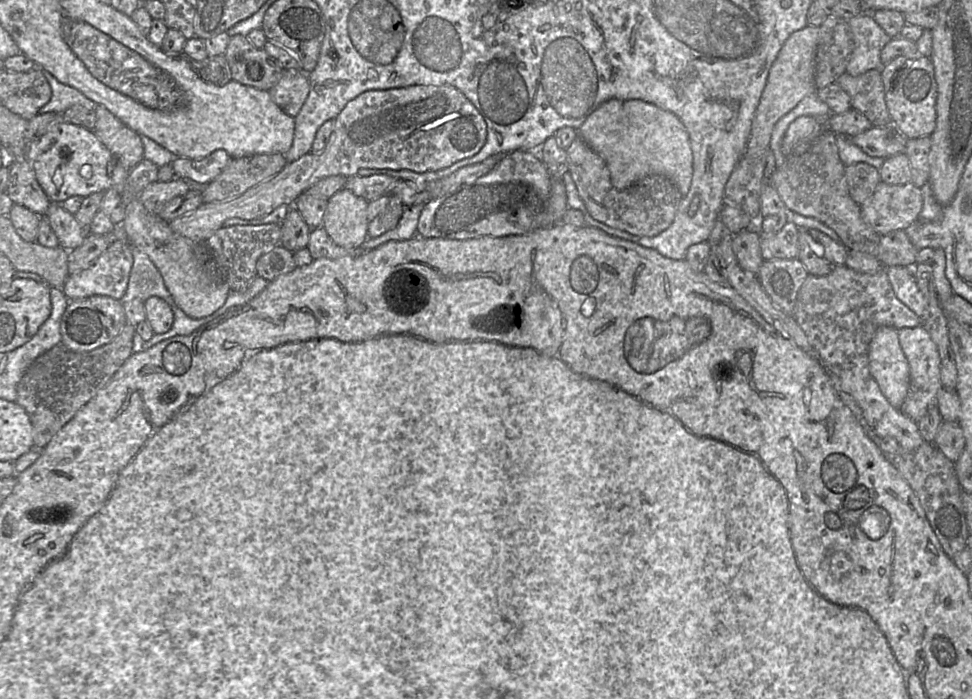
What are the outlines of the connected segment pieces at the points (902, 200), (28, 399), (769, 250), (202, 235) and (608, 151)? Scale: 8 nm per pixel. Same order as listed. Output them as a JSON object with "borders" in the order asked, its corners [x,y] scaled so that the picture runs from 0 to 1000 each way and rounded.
{"borders":[[[[938,259],[918,265],[905,260],[899,278],[886,293],[888,313],[904,335],[931,329],[950,296],[948,269]]],[[[132,462],[111,492],[91,504],[75,504],[64,494],[39,509],[17,549],[16,577],[25,584],[34,611],[36,641],[45,641],[53,625],[92,575],[137,505],[139,466]]],[[[810,316],[796,335],[783,335],[782,355],[786,372],[816,371],[822,366],[823,326],[816,318]]],[[[424,122],[419,124],[403,126],[396,129],[380,129],[371,136],[367,137],[365,142],[360,144],[350,163],[345,169],[345,183],[340,195],[338,203],[336,205],[334,213],[329,219],[319,217],[310,223],[309,226],[296,232],[294,237],[280,255],[257,269],[249,279],[240,283],[238,286],[218,289],[214,292],[208,292],[205,298],[187,308],[174,319],[175,326],[178,332],[191,339],[200,346],[208,348],[216,340],[225,326],[230,322],[230,318],[237,312],[248,312],[252,315],[259,315],[267,312],[278,306],[283,298],[289,293],[299,293],[301,296],[302,289],[306,283],[314,275],[317,269],[322,266],[324,262],[330,256],[344,250],[351,250],[355,253],[363,253],[368,250],[368,246],[372,240],[382,240],[382,242],[403,242],[403,243],[423,243],[426,246],[440,246],[440,245],[450,245],[464,237],[465,235],[483,226],[491,220],[495,212],[498,209],[501,199],[501,179],[493,162],[491,155],[487,147],[470,126],[463,122]]],[[[631,140],[608,162],[594,189],[620,226],[634,270],[643,272],[665,252],[680,250],[690,258],[702,280],[708,276],[713,250],[712,213],[707,185],[691,160],[656,142]]]]}

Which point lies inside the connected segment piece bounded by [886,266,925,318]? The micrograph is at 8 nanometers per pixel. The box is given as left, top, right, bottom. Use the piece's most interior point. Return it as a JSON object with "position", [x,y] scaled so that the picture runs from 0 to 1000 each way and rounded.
{"position":[928,399]}

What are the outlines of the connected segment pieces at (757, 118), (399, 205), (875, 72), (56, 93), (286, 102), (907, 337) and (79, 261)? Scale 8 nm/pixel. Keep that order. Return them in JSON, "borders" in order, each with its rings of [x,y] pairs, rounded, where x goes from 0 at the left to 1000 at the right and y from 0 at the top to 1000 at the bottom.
{"borders":[[[[830,36],[814,49],[803,67],[792,99],[789,119],[775,169],[773,193],[767,212],[767,220],[771,225],[778,225],[787,216],[792,207],[797,177],[828,137],[840,130],[838,82],[843,47],[843,39]]],[[[399,278],[379,293],[379,339],[386,340],[406,326],[413,313],[417,295],[410,282]]],[[[896,99],[883,109],[869,103],[858,119],[874,137],[877,155],[890,165],[898,180],[919,179],[905,99]]],[[[43,100],[43,103],[52,123],[53,139],[51,144],[41,156],[39,163],[64,163],[68,156],[78,149],[91,156],[98,156],[100,152],[97,144],[90,140],[81,129],[61,117],[49,102]]],[[[312,102],[289,110],[286,119],[277,129],[280,143],[301,169],[310,157],[318,130],[317,107]]],[[[950,464],[926,471],[925,486],[936,525],[935,559],[925,587],[939,602],[944,604],[958,579],[964,578],[965,561],[970,554],[967,534],[967,508],[964,494]]],[[[91,335],[85,348],[71,359],[70,391],[90,385],[113,351],[113,336]]]]}

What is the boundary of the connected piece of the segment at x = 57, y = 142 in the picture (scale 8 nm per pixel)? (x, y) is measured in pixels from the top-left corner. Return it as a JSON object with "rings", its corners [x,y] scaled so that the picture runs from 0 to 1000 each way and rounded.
{"rings":[[[67,172],[56,176],[44,193],[31,203],[27,226],[50,285],[62,292],[73,280],[88,283],[112,270],[124,276],[134,245],[104,203],[97,186]]]}

